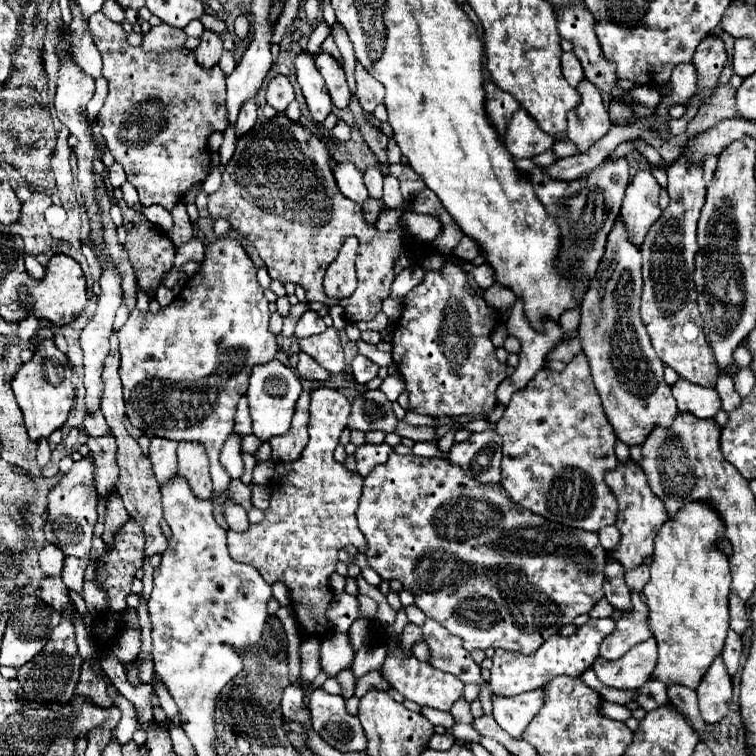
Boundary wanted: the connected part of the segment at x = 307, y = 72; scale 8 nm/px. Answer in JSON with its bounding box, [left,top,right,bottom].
[295,51,333,121]

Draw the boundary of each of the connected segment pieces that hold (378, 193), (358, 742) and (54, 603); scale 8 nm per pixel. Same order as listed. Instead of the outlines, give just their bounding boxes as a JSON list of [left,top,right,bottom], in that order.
[[365,167,383,201],[297,679,367,751],[41,577,71,613]]

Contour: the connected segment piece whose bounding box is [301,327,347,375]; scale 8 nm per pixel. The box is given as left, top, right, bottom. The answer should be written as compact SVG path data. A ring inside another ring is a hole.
M329 327L327 331L323 331L319 335L301 339L301 351L309 353L331 375L343 375L347 369L345 353L343 353L343 347L341 347L335 327Z

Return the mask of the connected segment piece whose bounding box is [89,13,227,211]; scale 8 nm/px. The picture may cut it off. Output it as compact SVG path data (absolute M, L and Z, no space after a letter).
M93 13L93 17L89 17L89 29L93 33L95 47L99 49L101 57L103 57L103 77L109 81L107 101L101 107L99 115L97 115L99 121L103 121L101 135L107 141L107 149L111 151L111 155L115 157L115 161L123 165L123 169L127 173L127 181L137 187L139 199L141 199L141 203L145 207L149 207L149 205L163 205L165 209L171 211L183 199L183 195L191 187L195 187L197 183L203 183L205 177L211 171L211 153L209 153L209 145L207 145L209 137L215 131L225 131L227 129L227 117L225 117L225 73L219 69L219 65L215 65L213 69L201 69L201 65L197 65L197 59L193 57L191 49L183 49L183 51L177 51L177 53L145 53L141 47L131 47L127 43L127 33L123 31L123 25L109 21L107 17L103 17L103 13Z

